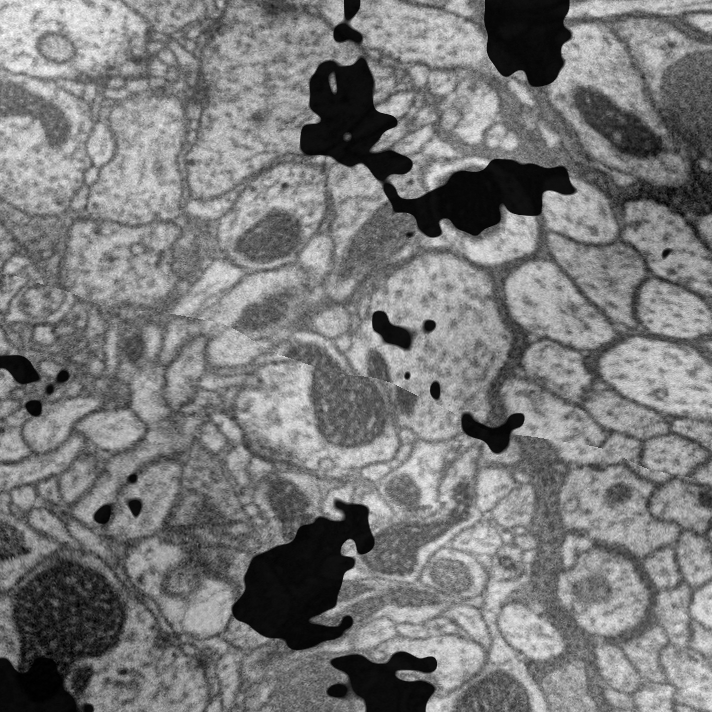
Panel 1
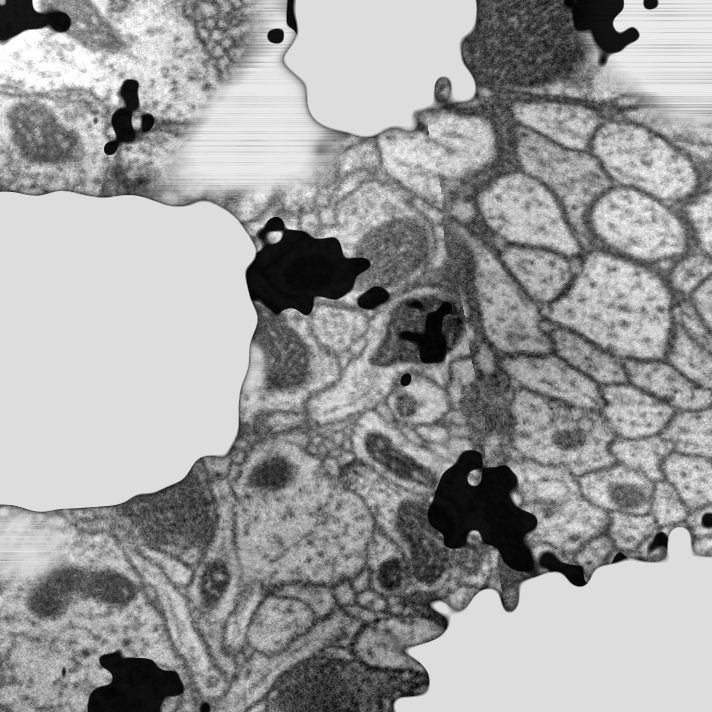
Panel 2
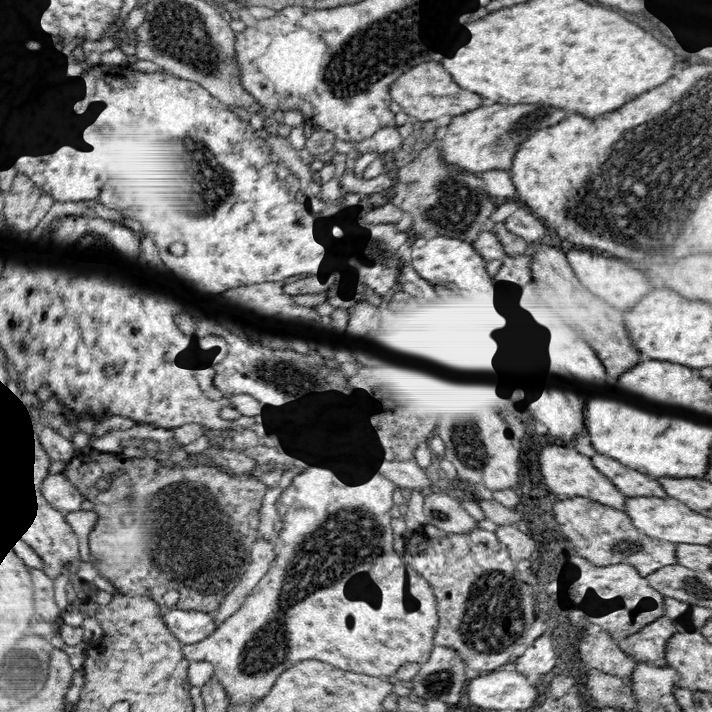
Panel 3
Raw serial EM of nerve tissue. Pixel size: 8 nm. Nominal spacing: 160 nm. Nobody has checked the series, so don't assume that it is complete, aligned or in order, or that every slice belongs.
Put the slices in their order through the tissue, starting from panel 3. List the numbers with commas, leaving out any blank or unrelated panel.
3, 2, 1

